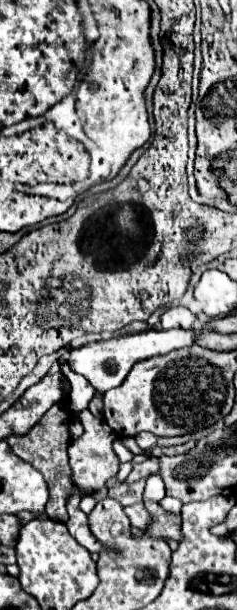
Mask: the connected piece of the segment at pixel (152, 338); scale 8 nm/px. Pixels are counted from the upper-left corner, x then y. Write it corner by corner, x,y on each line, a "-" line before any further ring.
208,328
202,330
146,330
146,332
136,332
136,334
124,334
124,336
114,336
110,340
100,340
100,342
88,342
80,348
74,348
66,354
66,362
70,364
70,368
78,374
82,374
96,392
106,392
118,384
122,384
122,380
126,378
126,372
130,372
130,368
146,358
152,356
160,356
160,354
168,354
172,350
178,348
186,348
196,344
196,338
204,332
210,332

